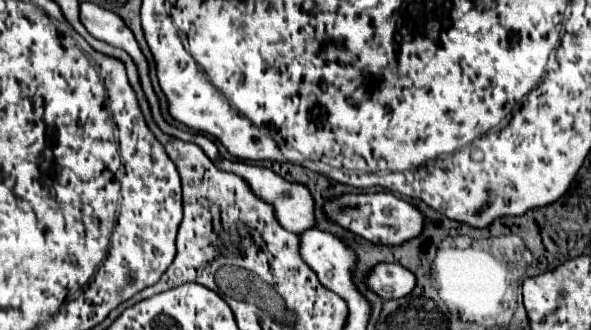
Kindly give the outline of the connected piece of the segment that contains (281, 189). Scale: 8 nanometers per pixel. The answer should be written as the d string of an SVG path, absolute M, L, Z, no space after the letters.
M225 161L225 171L231 171L235 175L243 177L247 181L247 185L251 187L251 191L255 191L255 195L259 195L263 201L271 203L275 207L275 219L279 219L279 225L285 231L301 233L301 231L313 227L313 199L311 199L311 193L305 185L289 183L289 181L281 179L279 175L275 175L267 167L249 165L249 163L243 163L243 161Z

